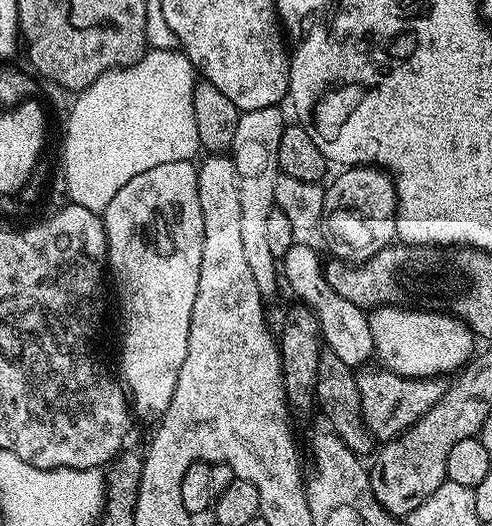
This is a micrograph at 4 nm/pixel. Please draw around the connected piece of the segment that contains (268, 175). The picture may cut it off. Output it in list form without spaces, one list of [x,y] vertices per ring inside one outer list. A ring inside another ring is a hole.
[[[273,107],[242,113],[237,122],[237,134],[233,134],[233,142],[229,149],[229,155],[237,166],[239,179],[241,239],[245,259],[249,261],[253,280],[264,298],[271,298],[277,288],[277,282],[279,283],[279,262],[276,256],[270,253],[270,243],[266,237],[269,210],[275,207],[273,185],[281,174],[278,147],[281,143],[285,120],[279,111],[278,107]]]

